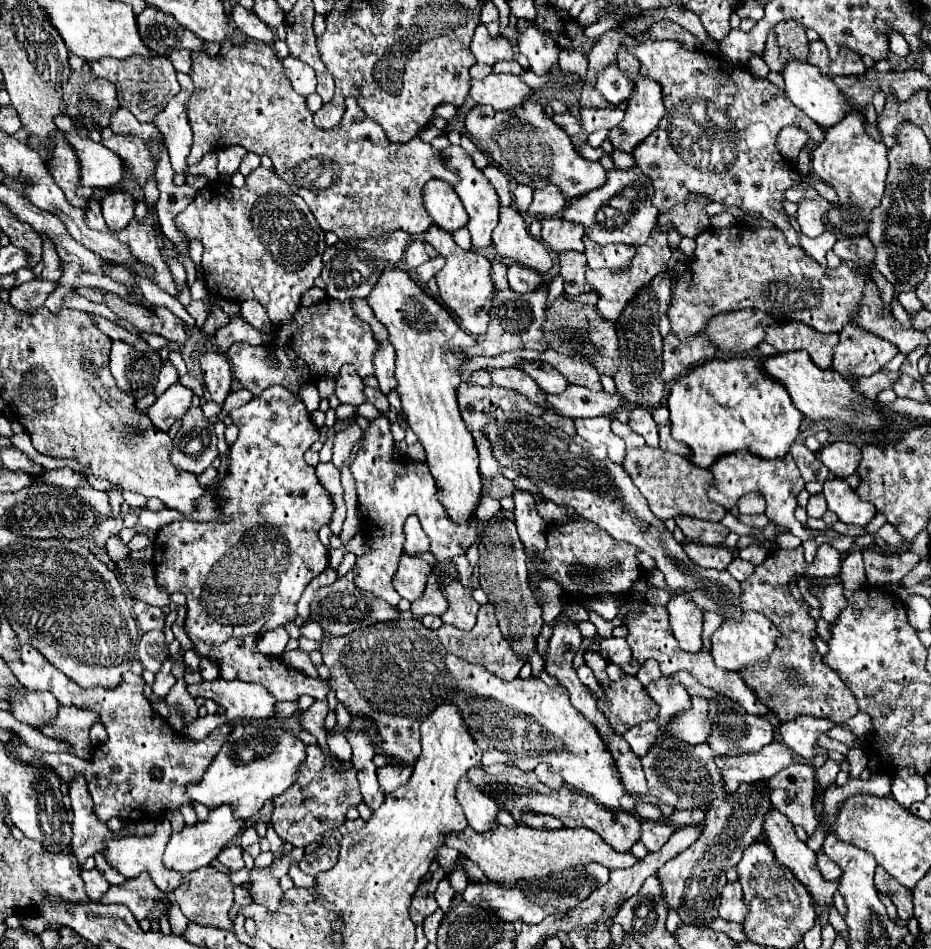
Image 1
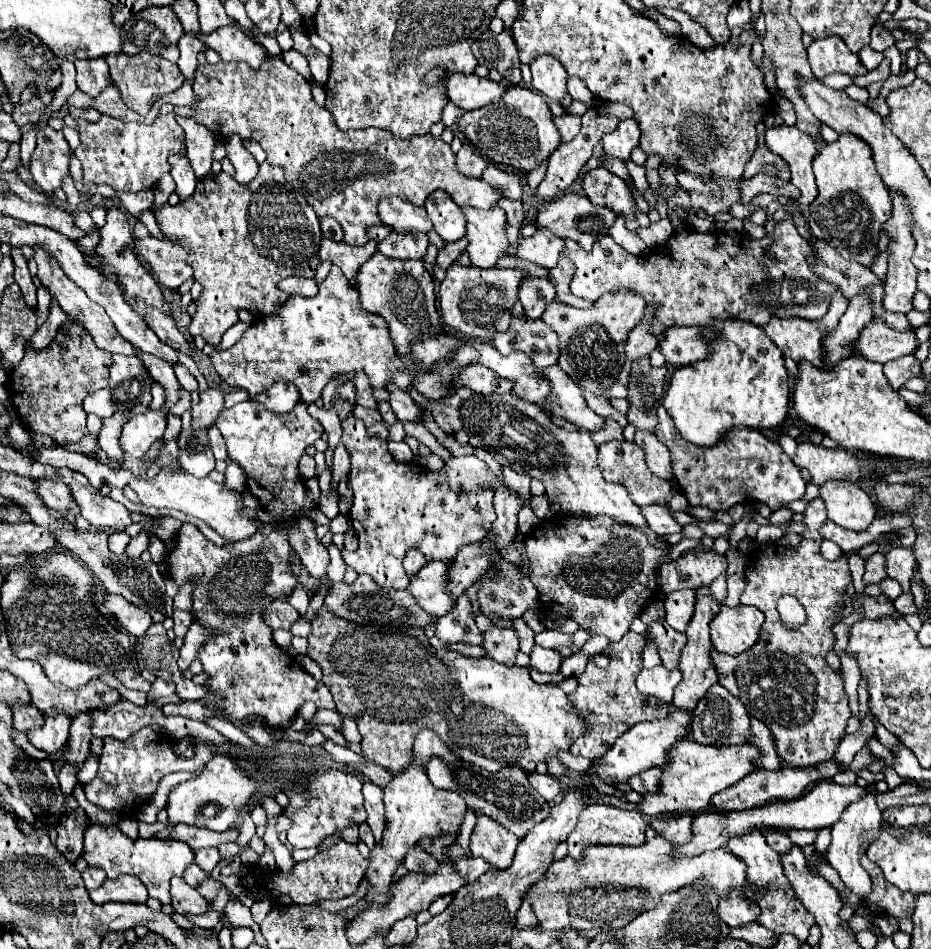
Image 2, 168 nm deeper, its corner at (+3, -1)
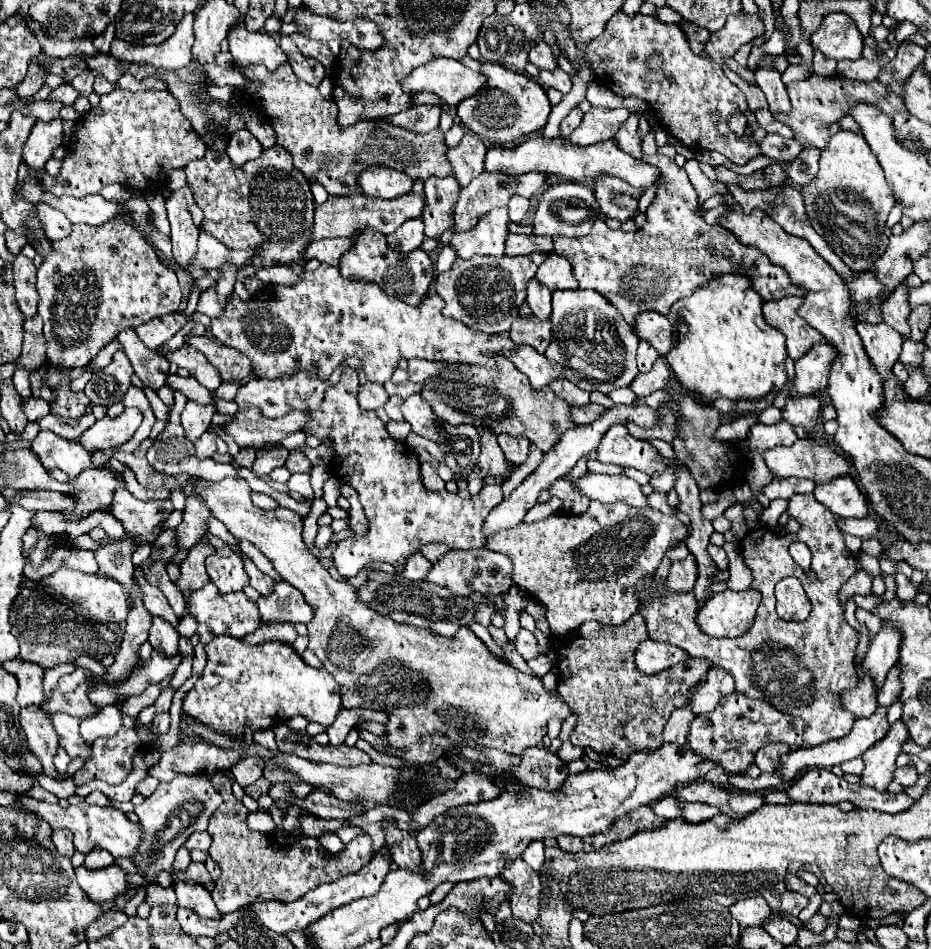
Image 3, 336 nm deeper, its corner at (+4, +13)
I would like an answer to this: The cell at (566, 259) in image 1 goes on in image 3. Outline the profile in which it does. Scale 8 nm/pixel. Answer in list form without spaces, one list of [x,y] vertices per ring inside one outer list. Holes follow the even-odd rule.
[[[550,252],[548,258],[540,264],[536,278],[550,290],[576,290],[578,288],[578,282],[572,274],[572,264],[564,256],[554,254],[554,252]]]

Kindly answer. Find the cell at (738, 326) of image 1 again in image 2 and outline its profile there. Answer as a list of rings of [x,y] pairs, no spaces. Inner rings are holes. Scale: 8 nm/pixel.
[[[673,326],[663,332],[659,350],[669,366],[689,366],[709,354],[707,336],[699,326]]]

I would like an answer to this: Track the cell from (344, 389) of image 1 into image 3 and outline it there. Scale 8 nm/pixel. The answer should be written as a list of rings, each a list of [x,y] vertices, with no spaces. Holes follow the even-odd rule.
[[[366,382],[358,390],[358,402],[360,402],[360,406],[364,410],[376,410],[376,408],[384,406],[386,400],[388,400],[388,394],[386,394],[386,390],[384,390],[382,384]]]

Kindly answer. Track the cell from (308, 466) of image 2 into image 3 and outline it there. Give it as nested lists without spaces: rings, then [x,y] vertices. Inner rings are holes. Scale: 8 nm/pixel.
[[[290,450],[288,460],[286,460],[286,468],[292,474],[296,474],[296,472],[310,472],[312,464],[310,464],[310,460],[300,450]]]

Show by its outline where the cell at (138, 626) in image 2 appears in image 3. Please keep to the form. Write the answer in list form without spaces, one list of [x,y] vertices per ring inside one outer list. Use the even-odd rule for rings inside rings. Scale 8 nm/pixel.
[[[58,568],[52,576],[44,578],[44,582],[52,586],[62,598],[76,602],[88,620],[106,624],[106,622],[124,622],[128,618],[128,610],[130,610],[128,596],[122,584],[118,584],[112,578],[106,578],[102,574],[84,574],[80,570],[70,570],[70,568]]]

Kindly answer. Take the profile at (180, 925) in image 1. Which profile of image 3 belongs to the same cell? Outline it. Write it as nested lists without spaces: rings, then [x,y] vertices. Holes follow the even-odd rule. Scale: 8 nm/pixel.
[[[20,796],[20,800],[28,808],[28,812],[36,814],[38,818],[44,818],[54,830],[56,828],[70,828],[74,832],[74,846],[82,854],[88,854],[94,846],[102,846],[104,850],[112,852],[114,858],[132,858],[132,856],[138,854],[138,844],[142,840],[142,830],[140,830],[138,824],[130,822],[126,818],[126,814],[118,808],[112,808],[112,806],[100,808],[100,806],[90,806],[86,802],[82,802],[78,806],[62,808],[60,804],[34,800],[34,798],[28,798],[28,796]]]

